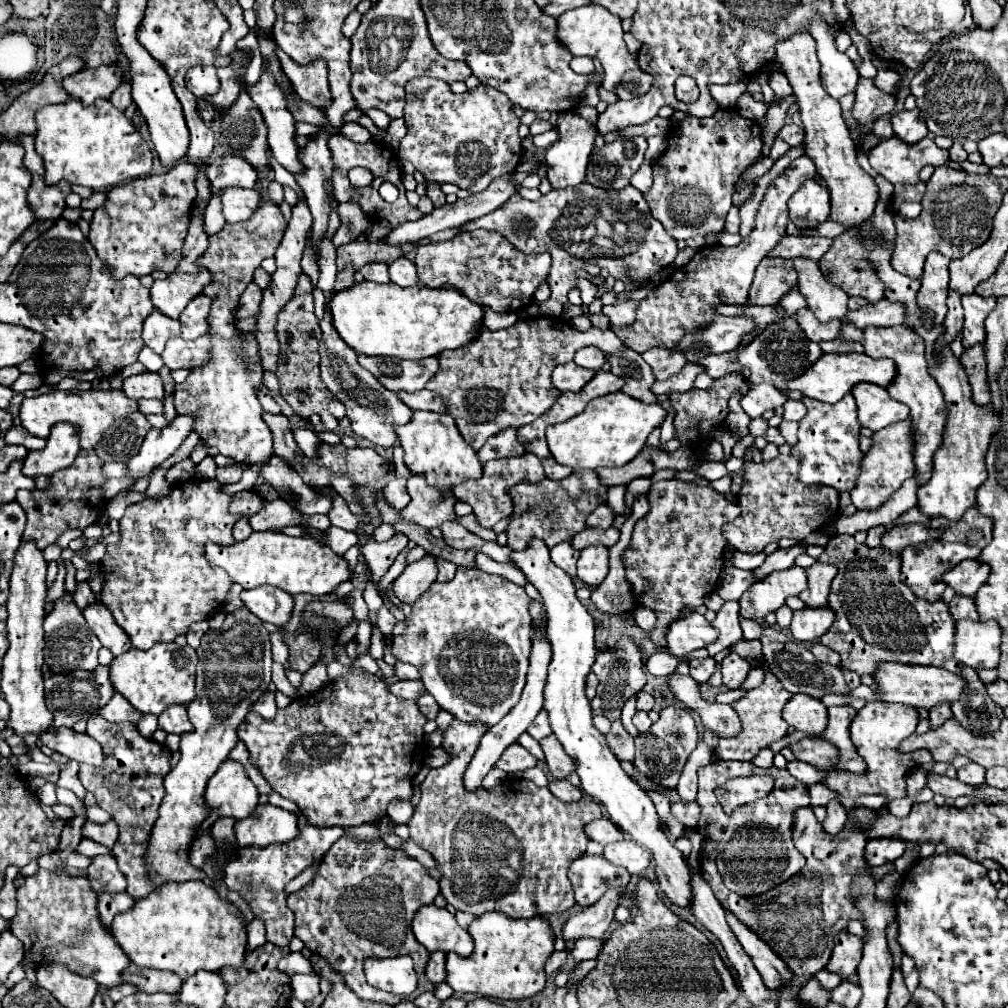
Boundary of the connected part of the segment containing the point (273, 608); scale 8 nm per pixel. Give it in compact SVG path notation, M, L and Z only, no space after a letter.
M269 585L251 589L251 591L243 591L241 599L253 615L257 615L261 621L273 623L277 627L283 627L289 623L293 605L295 605L293 595L285 593L283 589L273 589Z

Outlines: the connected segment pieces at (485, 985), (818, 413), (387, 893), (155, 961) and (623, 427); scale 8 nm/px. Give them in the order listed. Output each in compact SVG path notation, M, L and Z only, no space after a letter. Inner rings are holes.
M491 911L475 917L469 925L469 935L473 937L475 949L469 957L457 957L457 953L447 955L447 985L461 993L473 993L491 999L525 999L537 995L545 987L545 961L553 953L555 935L545 917L533 919L511 919L503 913Z
M847 393L839 403L827 405L813 401L809 397L803 399L807 405L807 415L799 423L799 441L793 447L793 455L801 461L799 481L803 483L821 483L835 487L837 491L851 491L861 473L863 451L859 449L859 431L861 423L857 419L857 407L851 393Z
M341 837L329 853L325 853L315 879L291 893L287 901L289 909L295 913L295 937L299 937L307 949L325 957L325 961L333 965L333 971L340 973L347 987L359 998L377 1001L370 998L370 992L375 990L377 999L377 990L367 983L363 970L365 959L369 957L411 955L419 977L417 993L433 991L433 983L425 979L429 951L415 939L411 921L415 911L433 903L437 895L439 883L419 861L403 851L387 847L381 839L367 843Z
M183 881L183 883L159 885L149 897L137 899L129 911L119 913L113 919L111 935L123 947L131 963L139 967L147 967L147 969L171 971L179 979L191 977L197 969L217 971L225 965L239 967L245 957L245 941L247 941L245 921L241 913L237 911L237 907L229 903L227 899L221 899L219 893L203 881Z
M617 391L613 395L593 399L583 413L577 417L551 425L547 429L549 451L553 453L559 465L579 469L599 469L599 467L621 467L629 463L645 445L647 435L659 427L665 419L667 411L659 403L639 403Z

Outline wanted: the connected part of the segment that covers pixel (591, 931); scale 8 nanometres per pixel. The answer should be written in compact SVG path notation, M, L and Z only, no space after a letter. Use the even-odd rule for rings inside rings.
M611 889L597 901L597 905L591 905L575 915L571 915L563 927L563 939L583 939L583 937L605 937L607 927L613 921L613 911L619 905L619 897L625 893L625 889Z

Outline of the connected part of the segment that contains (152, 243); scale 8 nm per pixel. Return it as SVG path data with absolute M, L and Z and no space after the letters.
M179 163L161 175L145 175L125 185L117 185L107 193L105 205L95 209L89 241L97 257L117 277L133 273L137 277L155 269L173 273L183 257L183 241L189 227L189 209L197 193L193 193L193 165Z

